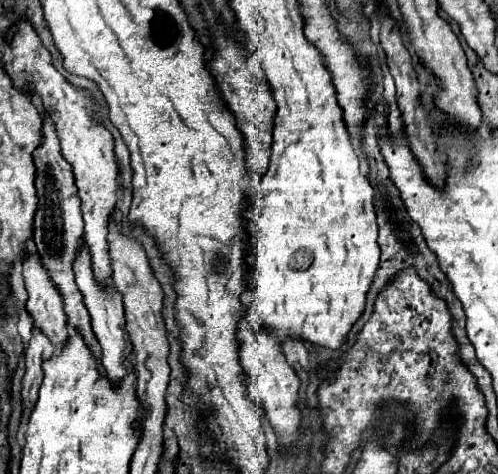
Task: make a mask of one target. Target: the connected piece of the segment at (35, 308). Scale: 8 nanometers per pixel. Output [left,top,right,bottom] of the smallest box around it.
[24,253,68,349]

